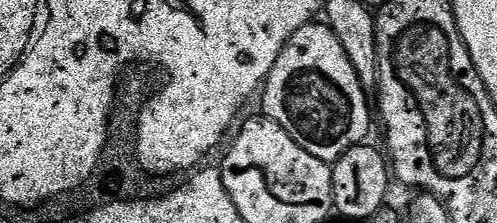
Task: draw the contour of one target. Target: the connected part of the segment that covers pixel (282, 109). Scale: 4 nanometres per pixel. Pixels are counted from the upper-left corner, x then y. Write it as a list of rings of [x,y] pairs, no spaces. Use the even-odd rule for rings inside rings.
[[[311,23],[309,25],[300,25],[294,33],[290,34],[288,43],[280,51],[280,55],[275,57],[272,71],[266,74],[264,88],[261,90],[262,105],[265,116],[270,120],[280,123],[280,127],[284,127],[284,131],[288,131],[288,135],[292,135],[292,139],[296,139],[296,143],[300,143],[300,147],[304,147],[304,151],[308,151],[308,155],[316,155],[316,159],[333,163],[341,159],[352,147],[363,144],[367,140],[366,132],[370,129],[370,109],[372,113],[372,105],[368,100],[368,94],[362,89],[360,79],[357,78],[356,71],[353,70],[352,63],[349,62],[348,55],[344,53],[344,47],[341,46],[340,39],[334,34],[333,30],[326,23]]]

